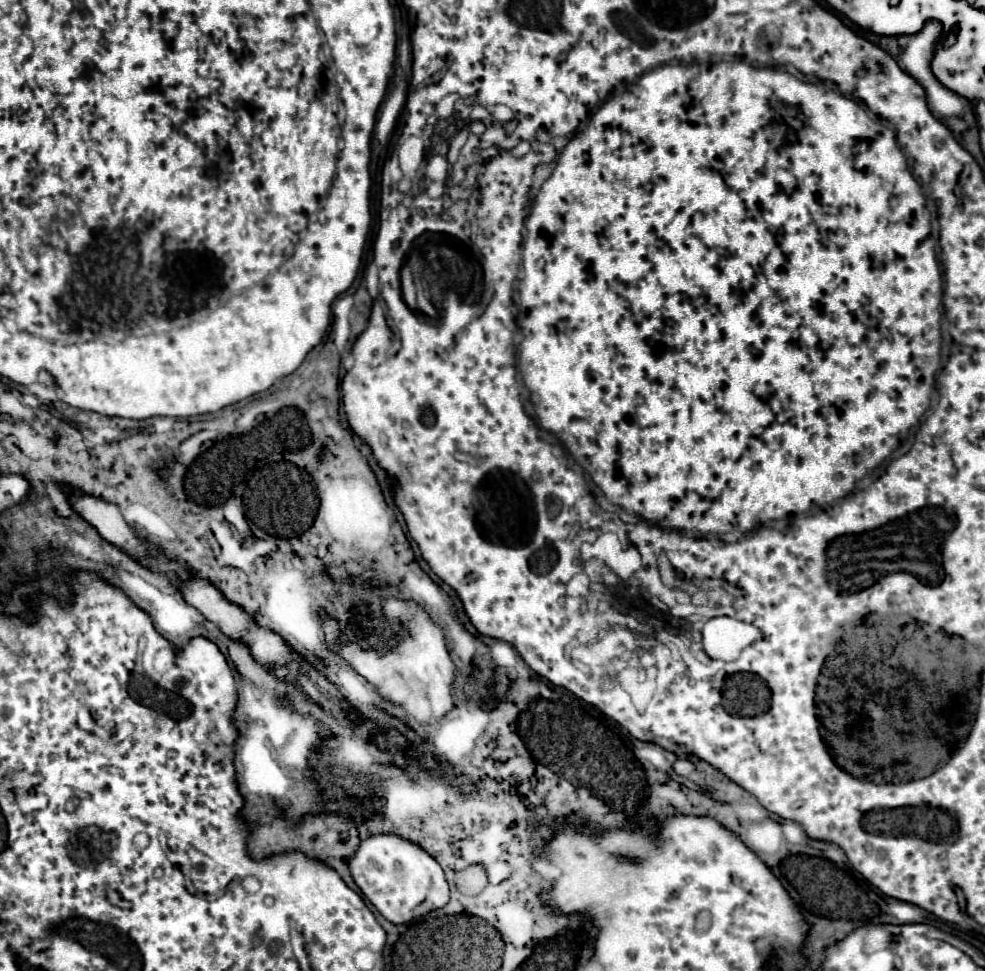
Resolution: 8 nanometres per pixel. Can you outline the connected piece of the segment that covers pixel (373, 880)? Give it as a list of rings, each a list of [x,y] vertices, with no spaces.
[[[380,833],[364,839],[348,859],[348,869],[364,897],[390,923],[406,923],[448,903],[448,883],[438,861],[420,845],[392,833]]]

